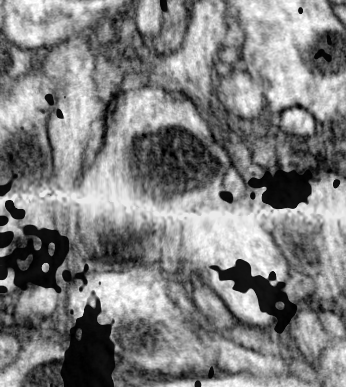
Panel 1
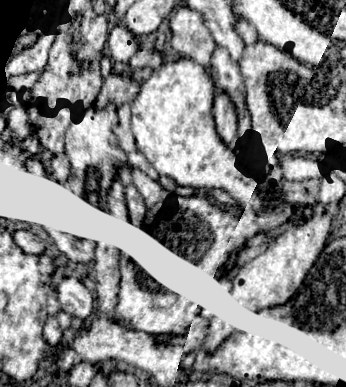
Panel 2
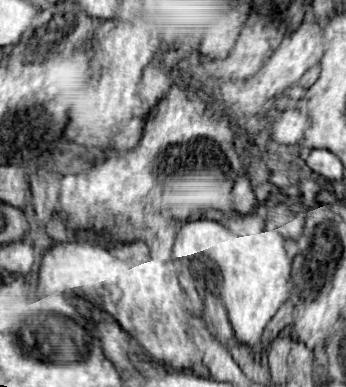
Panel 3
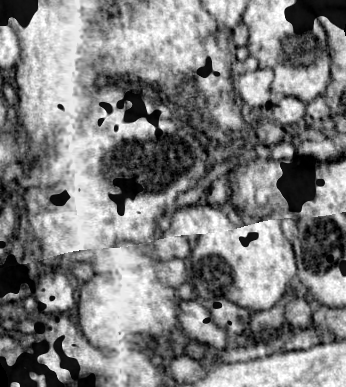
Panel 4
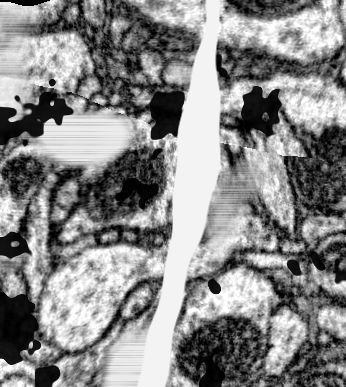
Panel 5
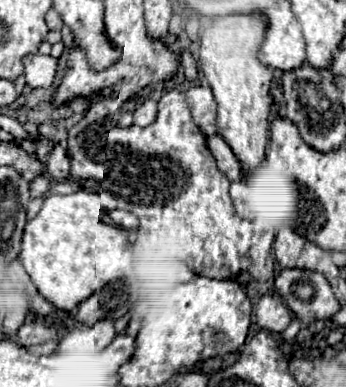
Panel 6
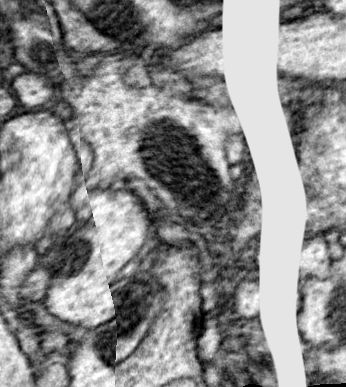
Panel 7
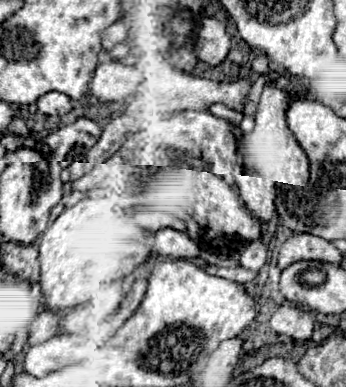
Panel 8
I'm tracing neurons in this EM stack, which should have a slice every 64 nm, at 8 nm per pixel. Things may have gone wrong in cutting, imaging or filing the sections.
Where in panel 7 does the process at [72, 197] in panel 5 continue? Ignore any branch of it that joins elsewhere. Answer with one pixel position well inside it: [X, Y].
[168, 231]

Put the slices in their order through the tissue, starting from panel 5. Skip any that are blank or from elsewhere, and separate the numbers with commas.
5, 2, 8, 1, 3, 6, 7, 4

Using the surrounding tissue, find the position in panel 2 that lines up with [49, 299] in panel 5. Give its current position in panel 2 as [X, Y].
[139, 112]

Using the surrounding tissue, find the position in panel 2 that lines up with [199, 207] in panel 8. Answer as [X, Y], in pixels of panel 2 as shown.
[260, 200]

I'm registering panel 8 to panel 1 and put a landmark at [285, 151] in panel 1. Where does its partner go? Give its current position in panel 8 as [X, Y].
[66, 130]

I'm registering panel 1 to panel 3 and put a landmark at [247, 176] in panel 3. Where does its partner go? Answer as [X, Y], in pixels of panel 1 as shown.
[234, 166]

